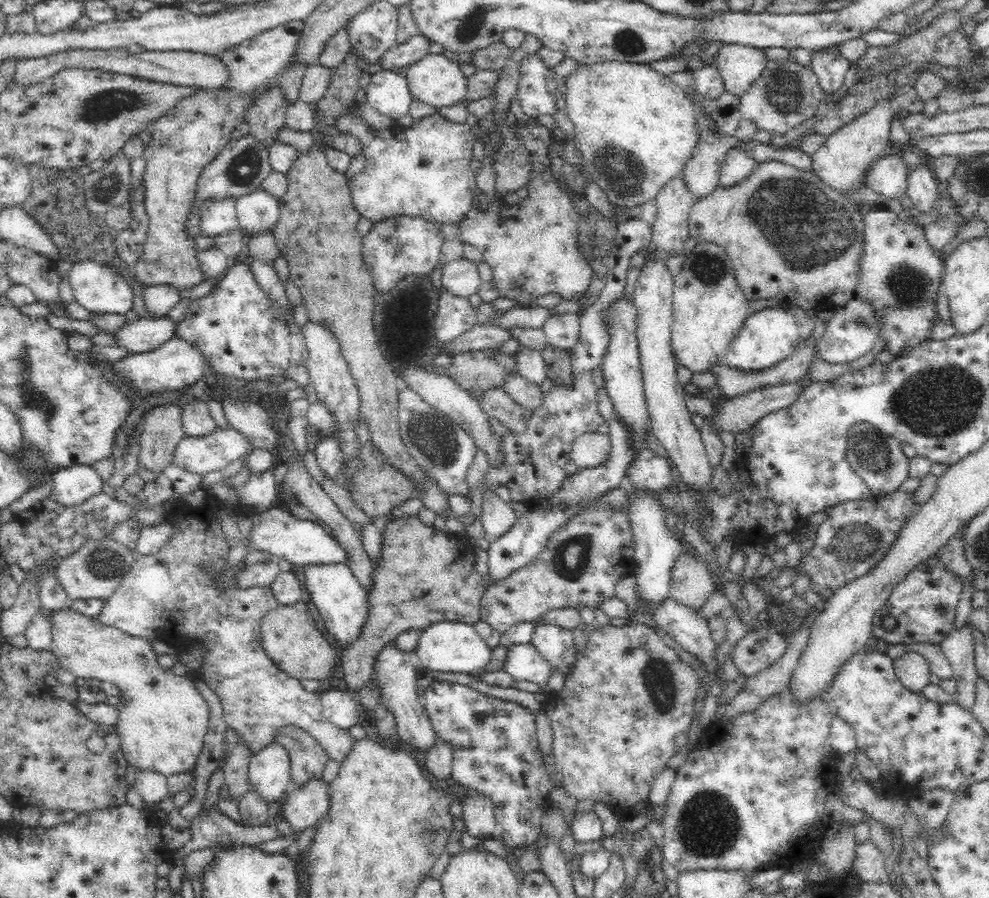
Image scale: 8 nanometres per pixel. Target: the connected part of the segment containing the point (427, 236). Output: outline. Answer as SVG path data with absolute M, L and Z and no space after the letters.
M396 215L373 223L371 230L362 238L361 253L363 254L363 263L365 268L370 271L372 283L375 291L391 291L404 277L414 275L414 277L423 277L430 275L435 266L439 263L438 256L440 248L444 242L444 236L440 231L440 223L424 220L419 216Z

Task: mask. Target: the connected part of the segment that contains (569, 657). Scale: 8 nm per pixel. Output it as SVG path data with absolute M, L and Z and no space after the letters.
M535 622L531 643L536 651L553 667L564 675L571 672L577 660L573 631L555 624Z

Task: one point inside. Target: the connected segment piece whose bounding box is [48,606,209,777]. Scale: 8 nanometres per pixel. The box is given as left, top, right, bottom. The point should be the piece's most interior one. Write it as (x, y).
(162, 721)

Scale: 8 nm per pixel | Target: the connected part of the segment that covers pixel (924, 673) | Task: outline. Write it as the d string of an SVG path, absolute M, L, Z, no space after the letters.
M906 652L893 660L896 676L914 693L922 693L923 688L934 680L929 671L930 664L917 652Z

